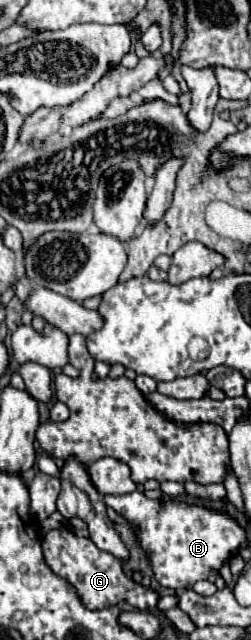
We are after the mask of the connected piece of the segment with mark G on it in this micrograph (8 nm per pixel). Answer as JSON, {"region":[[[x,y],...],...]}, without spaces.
{"region":[[[69,526],[47,532],[47,536],[43,538],[43,558],[59,578],[75,586],[81,604],[89,610],[103,610],[109,606],[117,606],[119,602],[127,602],[137,610],[157,608],[159,594],[155,590],[143,588],[135,580],[127,578],[121,562],[115,556],[99,550],[89,538],[79,538]]]}

